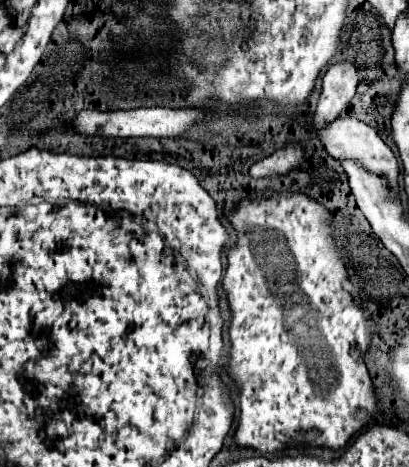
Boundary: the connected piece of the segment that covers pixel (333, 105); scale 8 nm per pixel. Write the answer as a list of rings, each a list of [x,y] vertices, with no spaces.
[[[340,61],[330,65],[330,69],[324,75],[320,101],[314,113],[314,123],[318,127],[334,121],[350,103],[350,99],[356,93],[356,87],[360,83],[358,67],[350,61]]]

